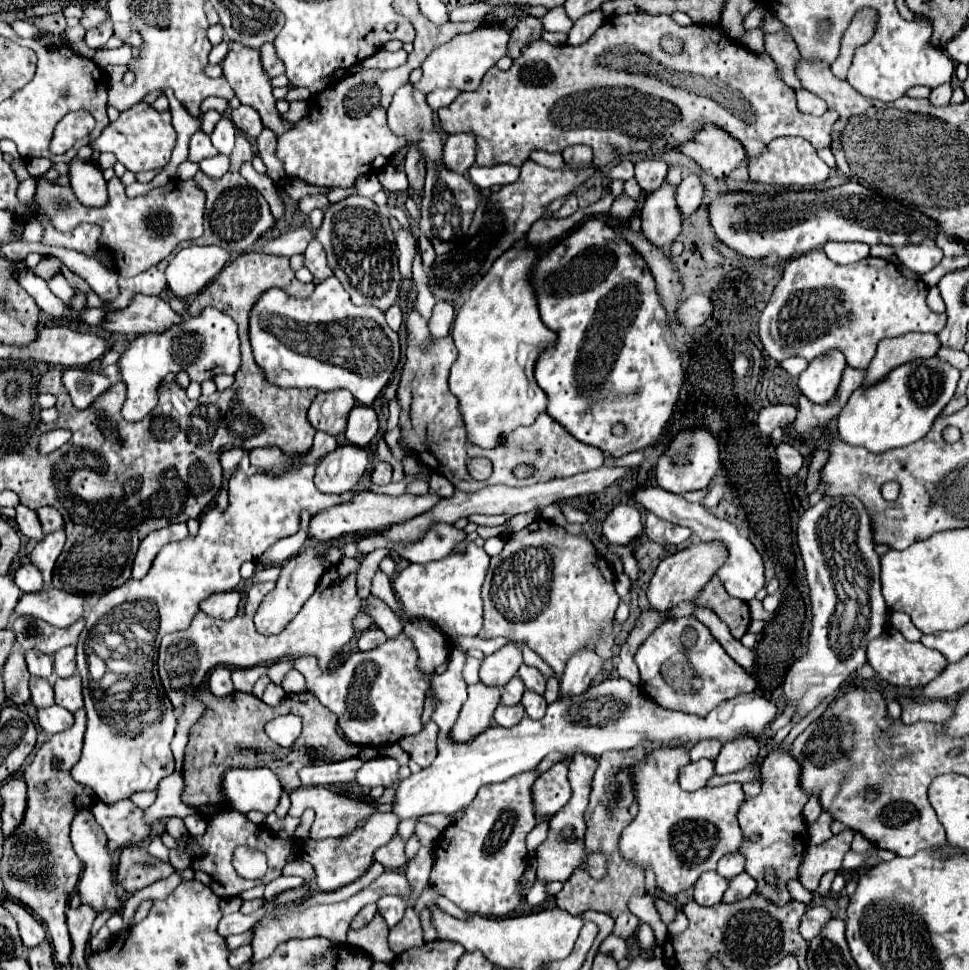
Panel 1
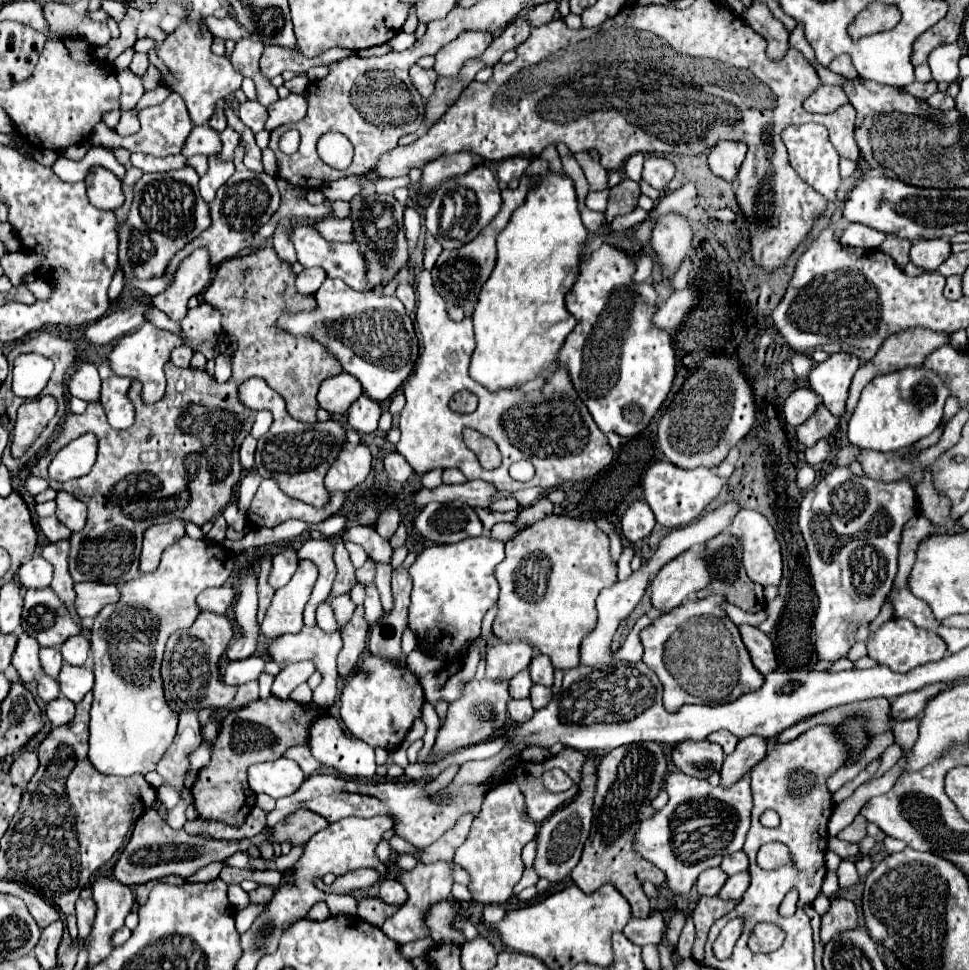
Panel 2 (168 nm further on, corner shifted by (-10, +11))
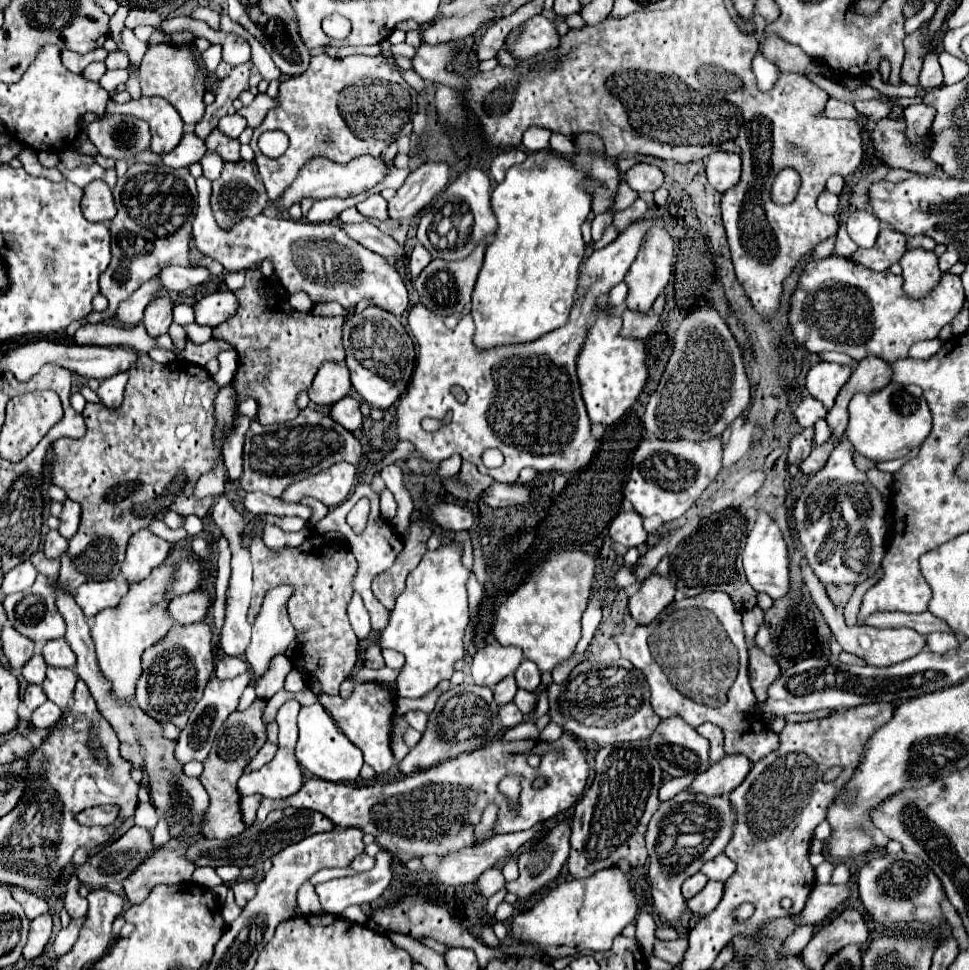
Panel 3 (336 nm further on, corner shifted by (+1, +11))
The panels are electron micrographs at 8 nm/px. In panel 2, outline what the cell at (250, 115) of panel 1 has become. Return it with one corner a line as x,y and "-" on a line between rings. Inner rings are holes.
248,100
248,102
240,104
238,116
240,116
240,120
242,120
252,132
264,130
264,124
266,124
266,120
268,120
266,108
264,108
262,104
258,104
256,100

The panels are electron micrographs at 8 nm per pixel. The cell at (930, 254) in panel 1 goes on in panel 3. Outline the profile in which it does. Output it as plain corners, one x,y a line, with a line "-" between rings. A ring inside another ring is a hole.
913,248
903,254
899,260
903,268
903,290
907,296
913,298
923,298
929,290
933,290
939,282
941,270
937,266
937,256
935,252
927,252
923,248

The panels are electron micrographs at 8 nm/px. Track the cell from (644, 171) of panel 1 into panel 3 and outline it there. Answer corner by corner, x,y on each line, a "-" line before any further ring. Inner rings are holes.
639,162
635,164
631,170
627,170
625,174
625,182
635,190
635,192
655,192
661,184
663,184
663,172
653,166
653,164
645,164

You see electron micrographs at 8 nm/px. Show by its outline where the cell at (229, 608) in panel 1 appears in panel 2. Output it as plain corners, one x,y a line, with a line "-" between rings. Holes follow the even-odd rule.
218,586
218,588
208,588
204,592
198,594
196,604
202,612
216,612
216,614
224,614
232,602
234,602
234,590
230,586

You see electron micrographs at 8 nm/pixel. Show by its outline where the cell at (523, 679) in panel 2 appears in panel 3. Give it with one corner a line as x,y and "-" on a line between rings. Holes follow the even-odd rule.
507,676
505,680
501,680
501,682
495,686
495,700
503,706
503,704
507,704
507,702
513,700
515,692
517,692
515,678
513,678
513,676

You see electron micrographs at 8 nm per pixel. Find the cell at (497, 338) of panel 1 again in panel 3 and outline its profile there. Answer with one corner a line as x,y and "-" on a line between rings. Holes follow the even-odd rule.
543,150
543,152
529,154
523,164
513,166
507,172
505,180
493,188
491,206
493,206
493,212
497,216
499,228
497,228
497,232
493,236
495,240
485,250
485,262
483,262
483,268
479,272
479,278
477,278
477,284
475,284
475,290
473,290
471,316
475,320
475,336
473,336
475,348
479,348
479,350
491,350
491,348
497,348
497,346
511,346
511,344
533,342
533,340
539,340
543,334
547,334
547,332
551,332
551,330
561,328
561,326
567,324
569,310
571,310
571,304
573,304
573,292
577,288
577,268
579,268
579,264
583,260
583,250
585,250
585,242
581,238
581,224
587,220
587,214
591,212
591,196
579,188
579,182
583,180
583,176
587,176
587,174
575,170
569,160
559,160
559,158
551,156
549,150

